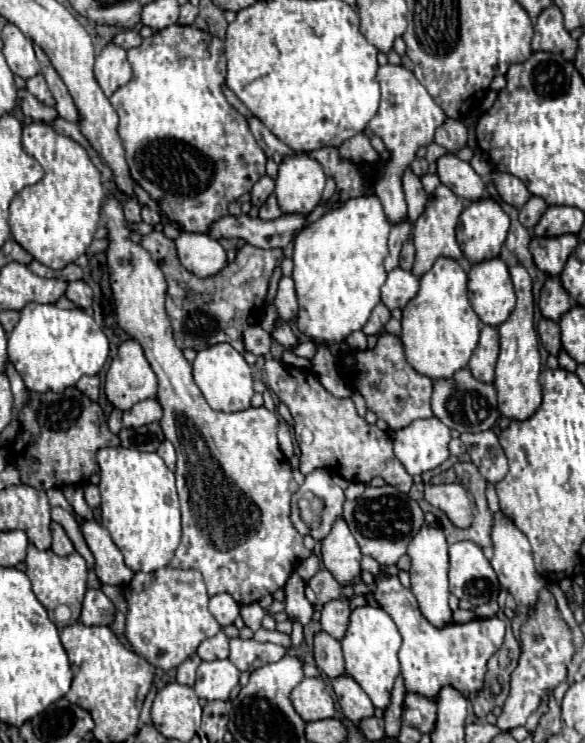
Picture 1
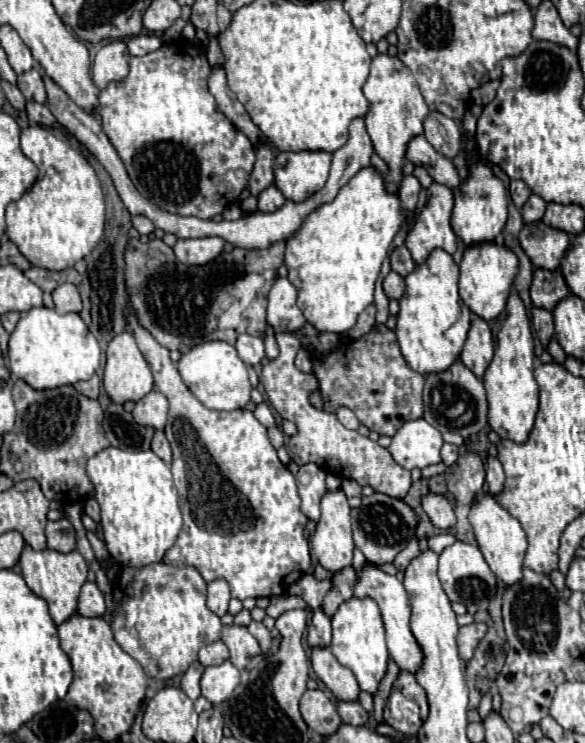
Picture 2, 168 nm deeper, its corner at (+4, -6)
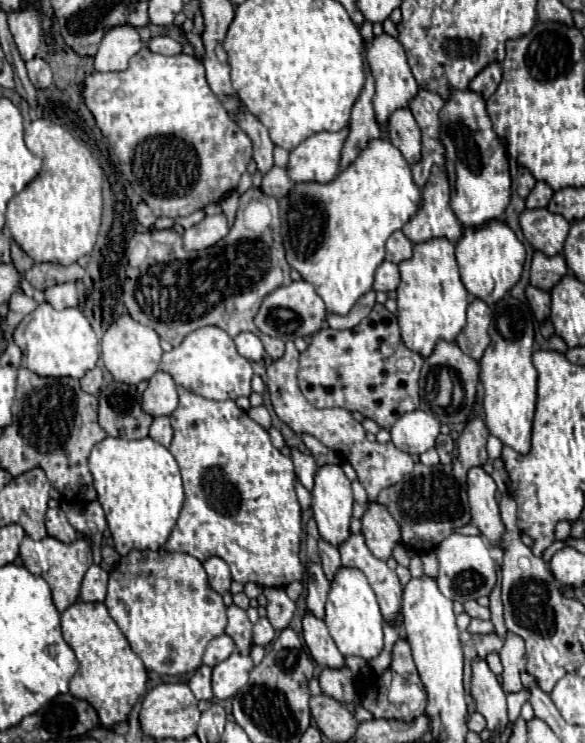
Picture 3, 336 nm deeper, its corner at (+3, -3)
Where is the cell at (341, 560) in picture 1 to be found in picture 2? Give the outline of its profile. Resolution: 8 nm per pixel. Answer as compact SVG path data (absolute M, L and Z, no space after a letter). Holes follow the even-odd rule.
M326 490L326 494L320 500L320 520L316 522L316 532L310 538L310 548L312 556L320 560L320 564L328 570L342 570L344 566L352 566L352 550L354 550L354 540L352 540L352 528L350 528L350 506L344 490Z

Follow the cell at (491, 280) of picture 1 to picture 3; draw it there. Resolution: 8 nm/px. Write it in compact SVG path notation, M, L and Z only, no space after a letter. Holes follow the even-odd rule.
M489 221L481 227L465 229L463 237L455 243L455 253L465 289L487 305L495 305L519 281L525 263L523 243L501 221Z

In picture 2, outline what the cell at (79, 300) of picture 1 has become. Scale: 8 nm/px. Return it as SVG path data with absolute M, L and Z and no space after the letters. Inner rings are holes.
M62 284L52 292L52 300L56 306L58 314L68 314L68 312L80 312L82 310L82 300L78 294L78 288L74 284Z

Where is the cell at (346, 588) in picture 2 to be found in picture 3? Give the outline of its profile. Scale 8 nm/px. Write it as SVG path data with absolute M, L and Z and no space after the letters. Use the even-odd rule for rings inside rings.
M319 539L319 557L321 557L321 567L327 575L329 581L335 579L335 573L339 571L341 567L341 555L339 555L339 549L329 545L327 541L321 541Z

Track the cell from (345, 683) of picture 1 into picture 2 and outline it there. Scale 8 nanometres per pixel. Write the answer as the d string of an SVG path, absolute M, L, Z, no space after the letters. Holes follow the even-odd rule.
M326 646L324 648L312 648L310 660L312 660L316 676L332 690L332 694L336 698L358 700L360 688L358 688L354 674L346 666L342 666Z

